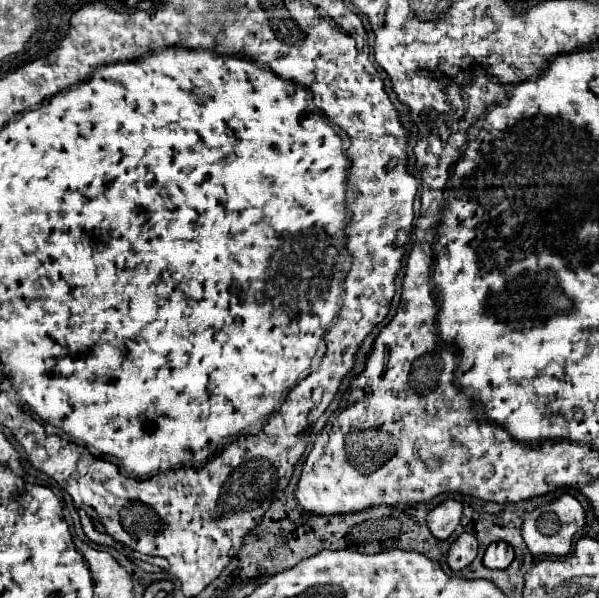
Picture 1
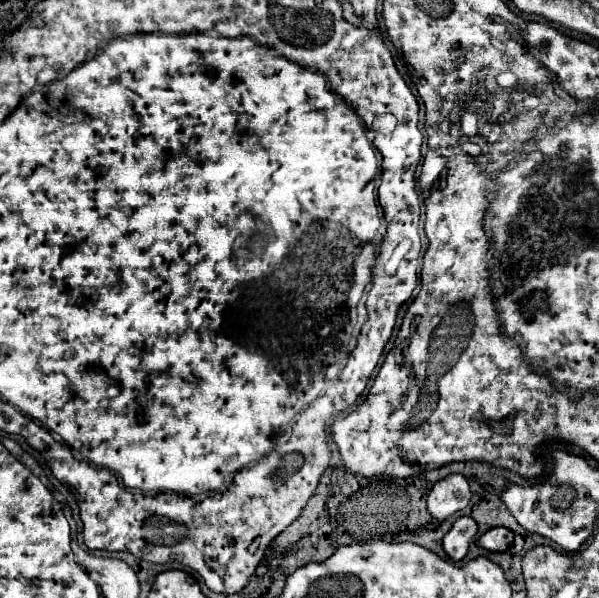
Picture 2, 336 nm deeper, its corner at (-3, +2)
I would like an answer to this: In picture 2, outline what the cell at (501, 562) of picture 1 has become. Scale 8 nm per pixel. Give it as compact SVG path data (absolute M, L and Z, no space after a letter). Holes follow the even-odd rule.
M492 527L484 535L478 537L476 545L482 549L488 549L488 551L506 551L512 545L512 539L514 539L514 533L510 529Z

